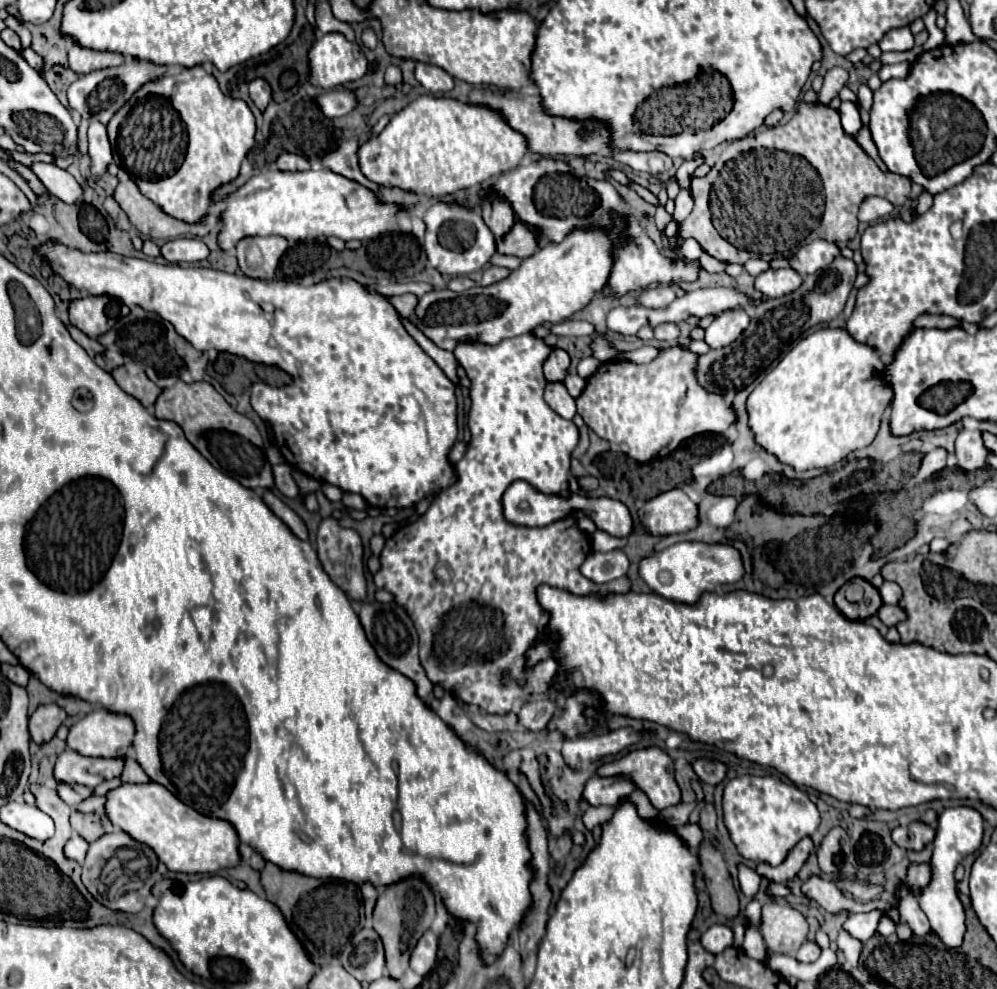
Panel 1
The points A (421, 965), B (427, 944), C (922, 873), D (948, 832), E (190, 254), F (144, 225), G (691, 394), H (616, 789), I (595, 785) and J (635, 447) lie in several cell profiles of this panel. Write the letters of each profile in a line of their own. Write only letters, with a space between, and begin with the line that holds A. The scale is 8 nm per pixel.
A B
C
D
E
F
G J
H I

